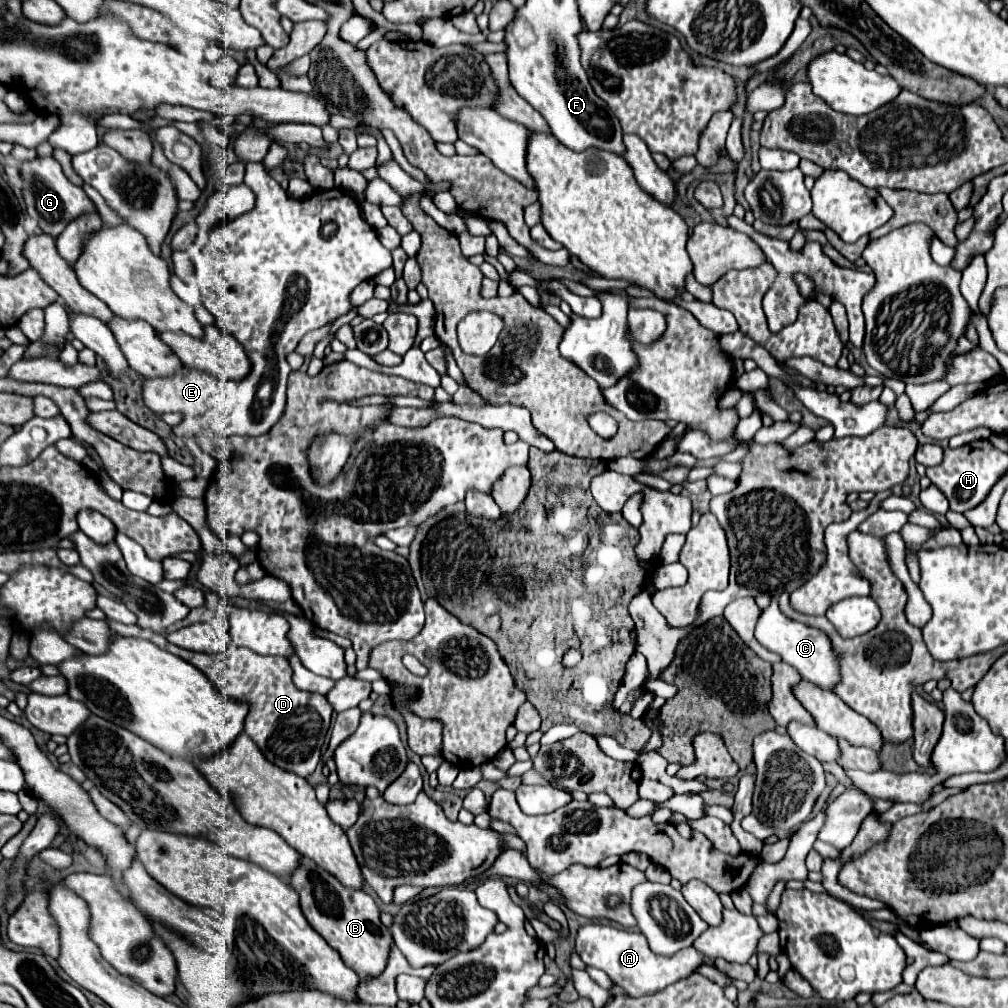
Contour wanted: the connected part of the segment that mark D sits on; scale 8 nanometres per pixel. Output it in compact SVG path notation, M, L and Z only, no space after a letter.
M109 620L109 626L119 636L137 636L143 640L149 640L157 644L161 650L167 650L195 668L199 668L227 700L247 700L249 702L249 714L245 718L245 734L259 746L263 756L277 764L283 770L295 772L299 776L309 776L317 762L319 762L319 750L325 740L325 734L329 730L331 712L333 706L329 706L327 696L323 694L309 694L305 690L299 690L291 680L291 666L281 656L261 656L253 654L253 650L245 650L241 646L229 646L225 654L201 654L201 652L189 652L185 648L177 648L163 634L157 634L153 630L143 630L139 626L127 626L121 622Z

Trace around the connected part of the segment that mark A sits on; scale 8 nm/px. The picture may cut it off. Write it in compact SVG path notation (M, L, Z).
M585 924L585 926L581 926L577 932L575 950L587 966L603 970L617 986L621 986L633 998L649 996L649 994L665 990L673 982L679 982L681 978L695 974L697 968L703 966L703 960L705 960L705 956L693 946L683 948L683 950L675 952L673 956L655 954L647 946L647 940L641 932L615 928L609 924Z

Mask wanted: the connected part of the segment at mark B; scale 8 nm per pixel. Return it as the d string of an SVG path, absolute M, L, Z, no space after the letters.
M309 858L301 860L301 866L293 872L289 884L295 888L295 892L301 898L301 910L303 910L303 916L307 918L307 922L327 940L327 944L331 948L335 948L339 952L343 962L349 968L353 968L359 978L375 978L377 974L381 974L381 970L385 968L385 962L389 960L389 950L393 948L393 936L391 936L391 928L381 922L381 918L379 918L381 910L377 908L375 900L365 890L353 890L353 888L343 886L337 878L333 878L329 872L315 866L315 862Z

